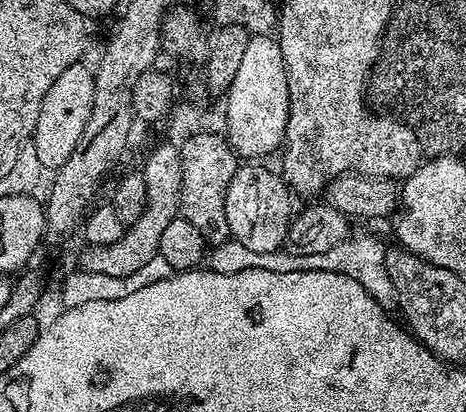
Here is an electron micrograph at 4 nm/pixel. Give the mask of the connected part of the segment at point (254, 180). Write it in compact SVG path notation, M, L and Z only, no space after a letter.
M242 164L232 176L232 180L226 186L226 199L224 200L224 212L228 216L228 228L230 229L231 239L244 244L255 252L274 252L283 249L286 233L289 231L292 219L290 212L290 198L292 191L285 181L277 173L274 174L266 164Z

